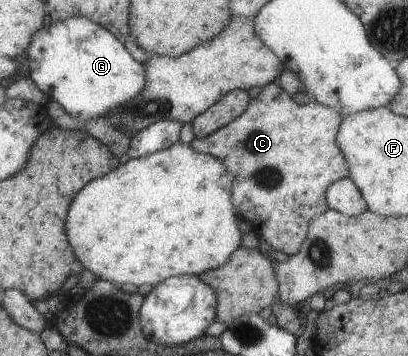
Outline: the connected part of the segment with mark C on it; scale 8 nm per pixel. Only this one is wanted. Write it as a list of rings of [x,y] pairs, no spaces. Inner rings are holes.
[[[274,80],[262,88],[259,96],[251,98],[248,108],[240,116],[211,135],[193,139],[189,145],[197,152],[223,159],[234,176],[232,200],[238,216],[251,222],[253,231],[260,232],[274,250],[281,250],[291,257],[299,252],[306,240],[312,220],[329,209],[329,187],[351,174],[345,154],[336,140],[344,115],[314,100],[297,104],[290,95]]]

